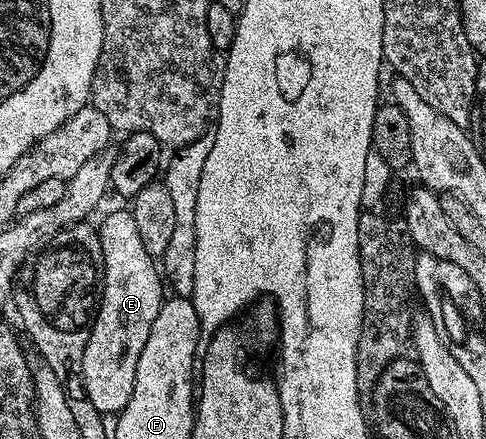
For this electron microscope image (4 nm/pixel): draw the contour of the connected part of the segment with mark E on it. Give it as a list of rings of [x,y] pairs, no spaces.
[[[133,211],[108,213],[102,225],[97,225],[96,235],[104,254],[100,299],[90,326],[80,375],[86,387],[85,399],[90,400],[100,413],[117,414],[128,406],[128,398],[132,398],[140,350],[144,350],[152,322],[156,322],[156,314],[160,314],[162,309],[164,280],[155,257],[144,250],[144,241],[136,231]]]

